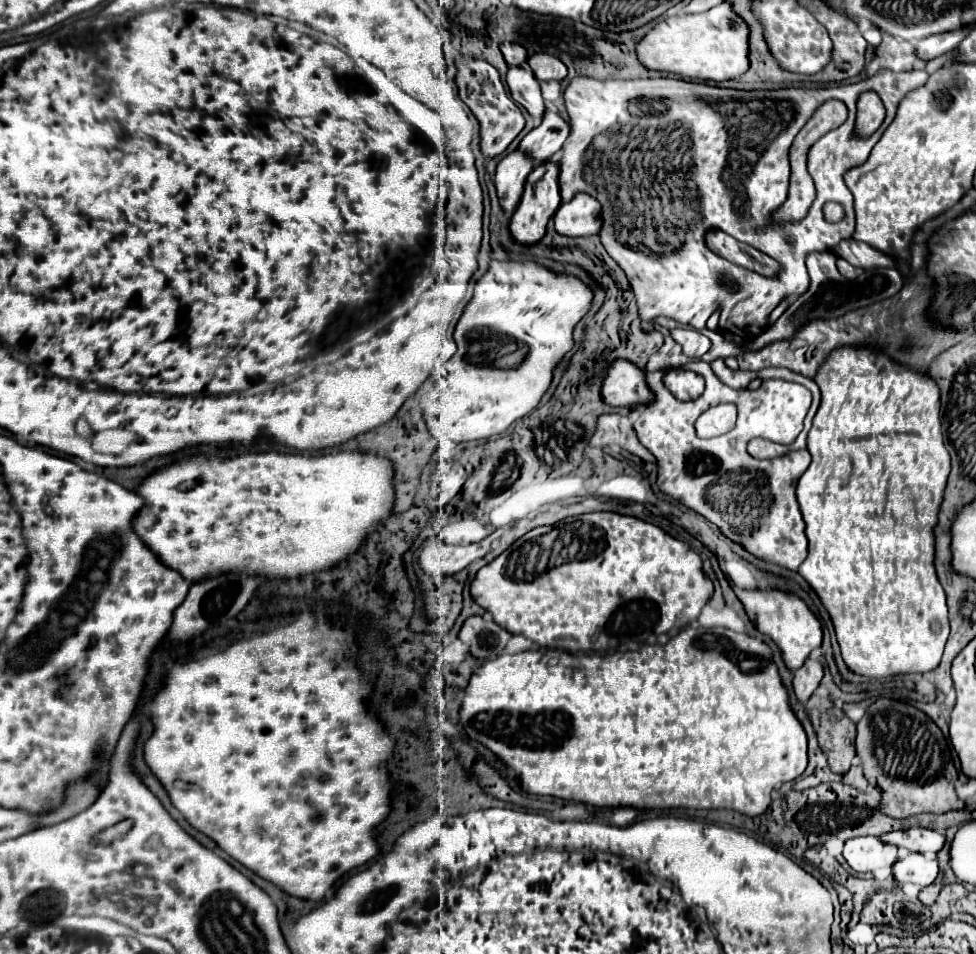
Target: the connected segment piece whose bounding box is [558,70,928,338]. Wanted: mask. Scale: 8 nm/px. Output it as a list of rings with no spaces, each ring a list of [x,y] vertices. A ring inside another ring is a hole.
[[[882,70],[862,82],[820,88],[820,90],[802,90],[802,88],[782,88],[782,90],[728,90],[708,84],[684,82],[678,78],[648,78],[648,80],[596,80],[596,78],[574,78],[564,90],[566,104],[566,122],[570,126],[568,142],[562,148],[558,160],[560,174],[560,198],[568,202],[578,192],[590,194],[602,206],[602,230],[598,232],[600,242],[608,256],[624,270],[632,292],[636,296],[638,314],[642,320],[654,320],[658,316],[672,318],[680,324],[692,328],[706,328],[706,320],[712,312],[720,310],[720,328],[738,338],[758,336],[768,326],[770,312],[782,300],[796,300],[802,290],[808,290],[810,280],[806,272],[806,256],[810,252],[834,250],[840,240],[848,240],[854,234],[854,208],[852,194],[844,184],[844,174],[854,166],[866,162],[870,150],[880,140],[892,118],[900,100],[920,86],[924,86],[928,74],[924,70],[916,72],[888,72]],[[862,92],[876,92],[886,108],[886,118],[882,126],[868,138],[860,140],[852,136],[856,100]],[[824,100],[842,100],[848,108],[846,122],[820,138],[814,148],[808,152],[808,174],[816,186],[816,198],[800,222],[774,222],[772,214],[778,210],[788,194],[790,182],[790,162],[788,148],[794,136],[808,122],[808,114],[816,110]],[[826,202],[838,202],[844,206],[844,220],[830,224],[824,220],[822,206]],[[708,230],[724,230],[740,242],[754,246],[756,250],[768,254],[782,264],[782,270],[776,278],[764,278],[750,270],[738,268],[732,262],[726,262],[718,254],[710,252],[704,236]],[[718,274],[730,274],[738,286],[738,292],[724,292],[718,282]]]

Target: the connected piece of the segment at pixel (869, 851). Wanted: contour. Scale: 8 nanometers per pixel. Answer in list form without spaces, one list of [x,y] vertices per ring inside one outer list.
[[[858,836],[844,844],[844,858],[856,872],[878,872],[884,868],[890,870],[898,860],[898,848],[882,844],[874,836]]]

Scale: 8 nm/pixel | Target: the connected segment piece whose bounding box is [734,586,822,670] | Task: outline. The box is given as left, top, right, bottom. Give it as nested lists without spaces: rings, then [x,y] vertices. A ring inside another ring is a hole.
[[[734,586],[736,596],[740,598],[740,602],[744,604],[750,620],[756,624],[756,628],[764,634],[768,634],[778,648],[782,650],[784,662],[790,670],[798,670],[804,660],[810,656],[810,652],[814,648],[818,648],[822,644],[822,628],[818,618],[814,616],[814,612],[808,608],[808,604],[798,598],[792,592],[784,592],[778,588],[752,588],[752,590],[744,590]]]

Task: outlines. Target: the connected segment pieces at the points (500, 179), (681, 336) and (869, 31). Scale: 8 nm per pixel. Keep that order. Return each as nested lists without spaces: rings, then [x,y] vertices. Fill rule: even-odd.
[[[520,150],[508,154],[498,162],[494,186],[504,214],[510,216],[516,210],[524,192],[526,176],[532,172],[532,168],[534,168],[534,162],[530,162],[526,154],[520,154]]]
[[[676,328],[670,332],[671,337],[682,346],[687,357],[700,358],[704,354],[704,335],[692,328]]]
[[[872,24],[862,30],[862,36],[864,36],[864,40],[866,40],[870,46],[874,46],[874,48],[882,42],[882,32],[880,32],[876,26],[872,26]]]

